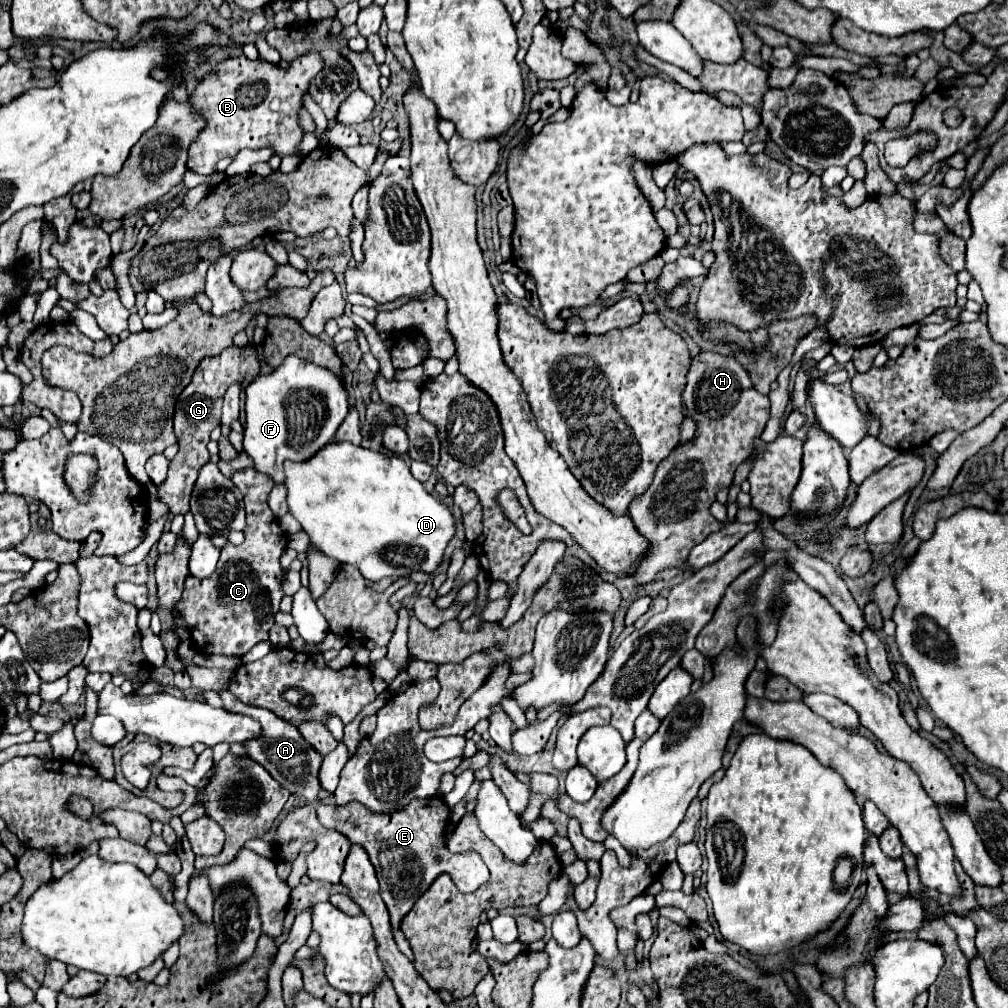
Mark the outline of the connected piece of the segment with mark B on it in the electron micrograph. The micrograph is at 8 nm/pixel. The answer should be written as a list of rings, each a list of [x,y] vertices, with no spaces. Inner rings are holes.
[[[317,50],[297,56],[289,62],[289,68],[267,60],[249,60],[243,54],[223,60],[201,80],[189,98],[193,110],[203,116],[205,128],[189,146],[187,168],[197,174],[211,174],[221,158],[233,158],[243,148],[271,148],[281,158],[303,158],[305,154],[299,150],[299,144],[305,130],[299,124],[299,112],[303,108],[303,94],[321,68],[323,58]]]

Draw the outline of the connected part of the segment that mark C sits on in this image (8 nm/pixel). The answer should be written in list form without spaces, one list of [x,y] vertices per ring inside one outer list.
[[[253,468],[239,470],[233,474],[233,482],[243,492],[243,502],[247,510],[247,526],[243,531],[245,542],[241,546],[233,546],[227,542],[221,548],[221,558],[217,564],[217,570],[205,578],[193,578],[189,576],[185,580],[185,590],[181,600],[173,606],[173,616],[181,616],[187,624],[193,640],[207,640],[207,654],[245,654],[249,648],[253,648],[257,642],[269,638],[269,628],[275,624],[275,614],[279,612],[279,602],[283,598],[281,582],[283,582],[283,568],[280,558],[283,550],[287,548],[287,536],[281,532],[275,514],[267,506],[267,496],[273,488],[273,480],[263,472],[257,472]]]

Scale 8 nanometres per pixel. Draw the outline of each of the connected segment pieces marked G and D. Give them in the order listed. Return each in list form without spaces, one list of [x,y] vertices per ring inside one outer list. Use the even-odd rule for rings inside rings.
[[[247,344],[243,348],[237,348],[237,346],[225,348],[223,354],[205,358],[195,370],[191,384],[179,394],[179,400],[175,406],[175,418],[173,418],[179,452],[169,464],[167,480],[159,486],[159,500],[163,500],[169,506],[171,514],[185,514],[189,510],[189,498],[191,498],[195,480],[199,476],[199,468],[209,462],[209,452],[207,452],[209,432],[215,426],[219,426],[225,390],[231,384],[247,386],[251,380],[259,376],[259,372],[261,372],[261,362],[259,362],[255,344]]]
[[[329,442],[317,450],[311,458],[303,462],[285,462],[285,486],[287,486],[287,504],[289,512],[307,532],[311,544],[315,544],[325,556],[335,558],[343,564],[353,564],[367,580],[381,580],[387,576],[407,576],[415,570],[433,572],[441,562],[447,542],[455,534],[455,518],[449,508],[435,500],[419,480],[409,472],[409,466],[393,456],[355,446],[351,442]],[[391,546],[411,546],[411,564],[395,566],[383,556]]]

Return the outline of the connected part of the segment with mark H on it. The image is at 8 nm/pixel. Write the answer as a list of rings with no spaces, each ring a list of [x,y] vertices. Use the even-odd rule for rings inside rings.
[[[699,352],[691,360],[681,398],[683,414],[697,424],[695,436],[659,464],[653,484],[629,508],[635,528],[651,544],[633,572],[639,586],[653,582],[665,568],[683,568],[689,548],[721,528],[709,514],[709,506],[719,488],[731,486],[737,466],[747,460],[753,450],[753,438],[761,436],[769,418],[769,396],[753,390],[749,374],[735,358],[717,352]]]

